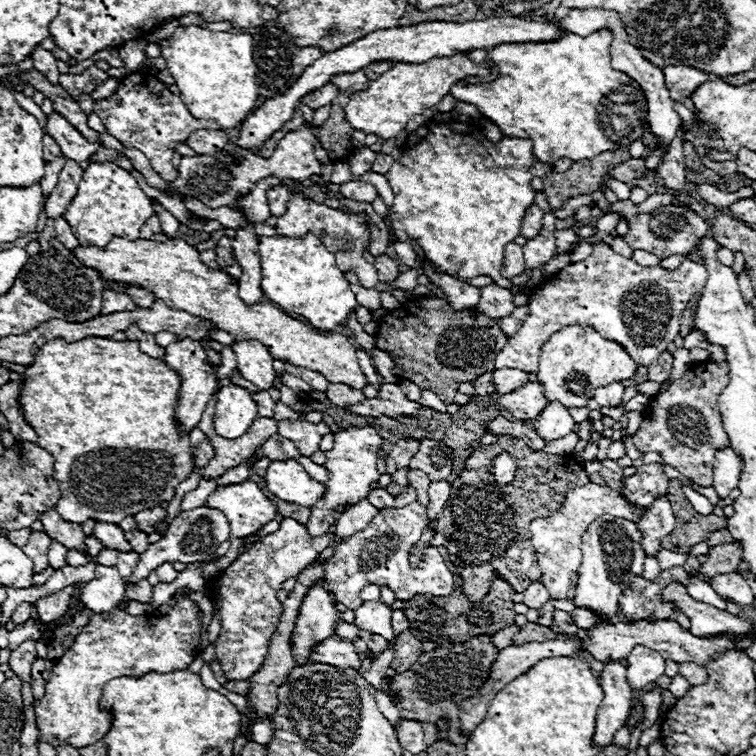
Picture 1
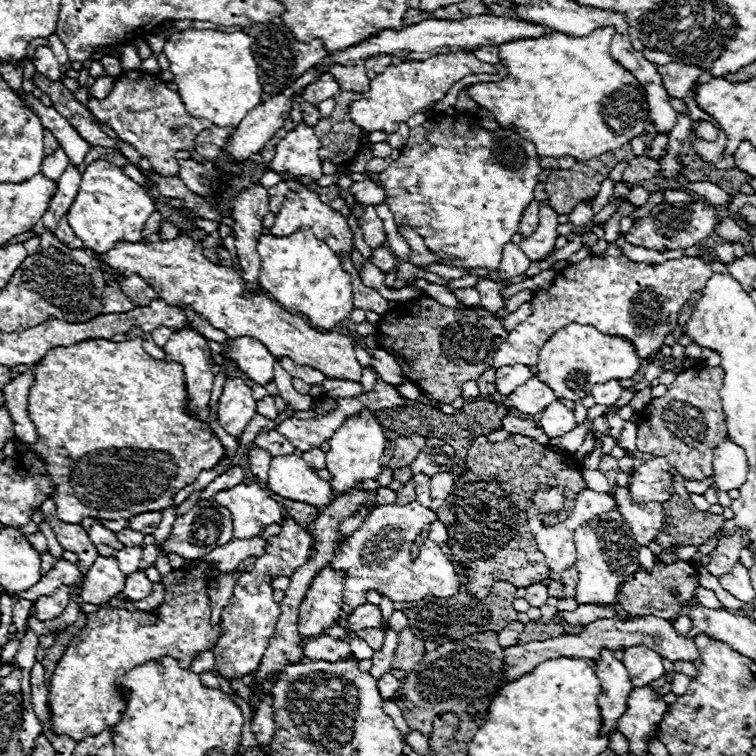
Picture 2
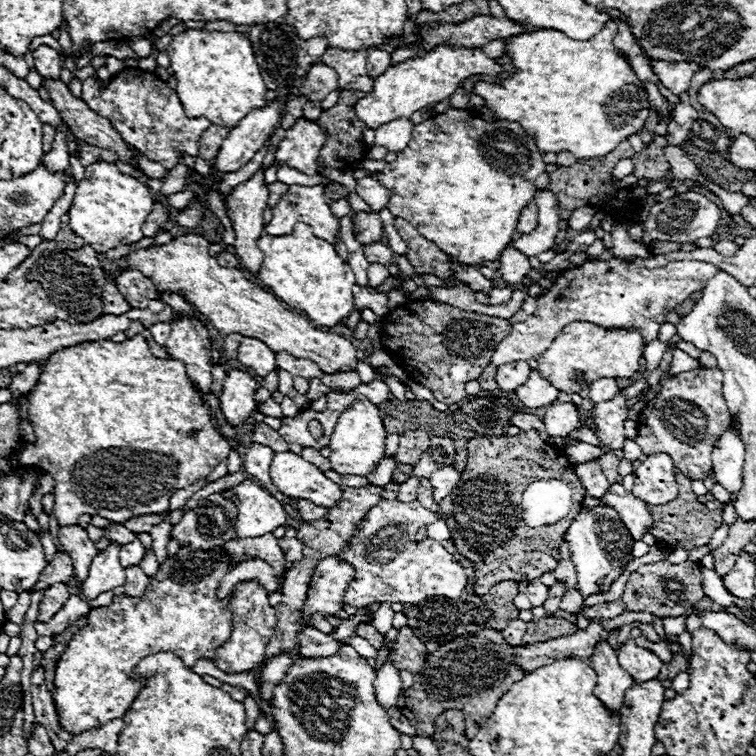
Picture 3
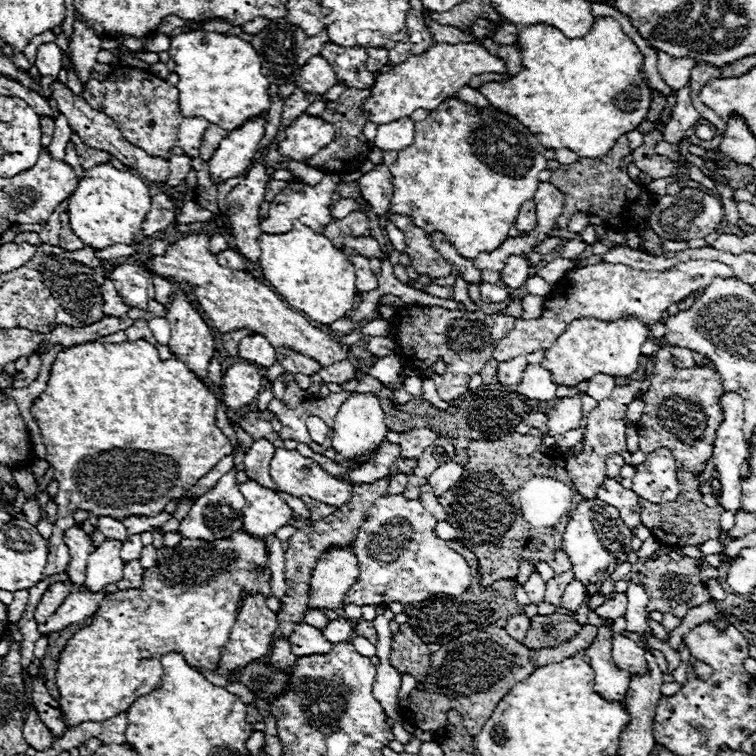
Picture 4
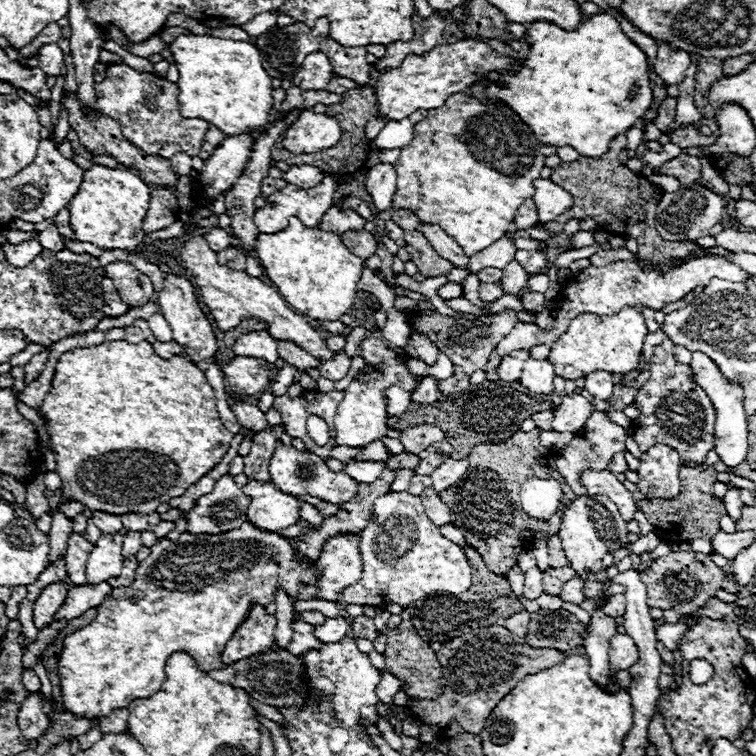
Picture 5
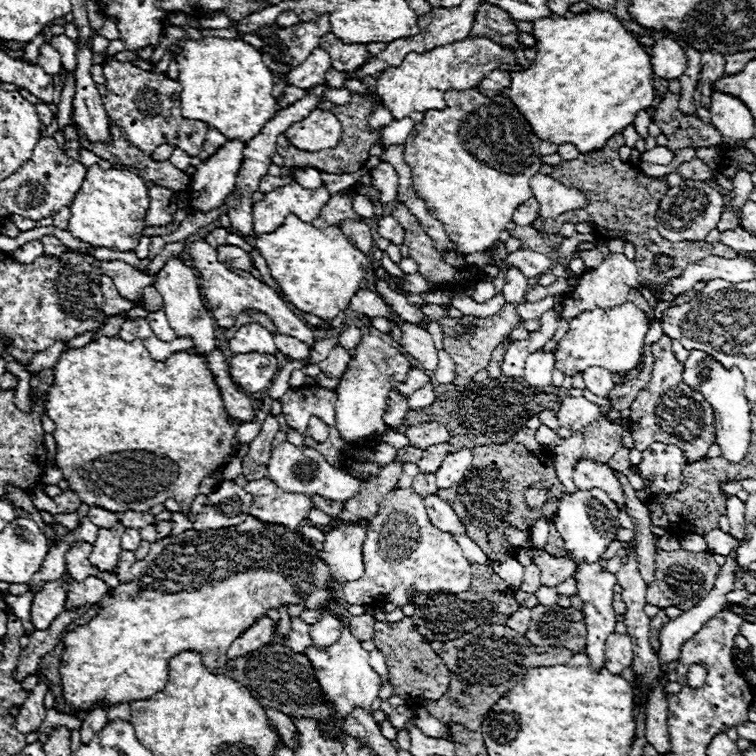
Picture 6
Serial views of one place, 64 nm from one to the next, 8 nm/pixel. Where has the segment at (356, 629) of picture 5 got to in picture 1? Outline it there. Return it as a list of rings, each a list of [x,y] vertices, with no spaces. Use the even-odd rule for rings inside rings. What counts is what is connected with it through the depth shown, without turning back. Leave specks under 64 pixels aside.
[[[360,630],[358,636],[366,642],[366,646],[368,646],[374,654],[378,654],[378,652],[382,652],[382,650],[386,648],[386,640],[384,640],[380,634],[372,634],[372,632],[368,632],[368,630]]]

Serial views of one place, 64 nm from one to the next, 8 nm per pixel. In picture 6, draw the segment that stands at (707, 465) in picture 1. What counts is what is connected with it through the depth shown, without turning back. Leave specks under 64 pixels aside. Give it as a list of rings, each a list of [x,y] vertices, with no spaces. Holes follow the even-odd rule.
[[[662,336],[658,342],[654,342],[652,352],[656,356],[652,378],[646,384],[646,388],[638,392],[636,400],[630,406],[628,416],[628,428],[634,438],[634,448],[642,452],[652,442],[666,442],[666,444],[678,444],[678,448],[686,452],[688,462],[706,458],[708,448],[716,440],[716,422],[710,404],[702,398],[700,392],[682,384],[684,364],[676,360],[668,336]]]

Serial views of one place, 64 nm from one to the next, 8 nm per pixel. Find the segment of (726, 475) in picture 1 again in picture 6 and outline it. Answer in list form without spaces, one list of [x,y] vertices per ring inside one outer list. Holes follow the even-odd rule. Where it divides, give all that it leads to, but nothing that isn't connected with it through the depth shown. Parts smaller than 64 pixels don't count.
[[[690,350],[688,360],[684,362],[684,374],[682,374],[684,384],[690,384],[696,388],[706,402],[710,402],[716,418],[716,440],[722,448],[722,456],[730,462],[740,462],[746,456],[748,444],[750,444],[750,404],[744,394],[744,376],[742,372],[732,366],[726,370],[718,360],[714,360],[710,354],[702,350]],[[730,496],[728,498],[728,512],[726,512],[726,516],[730,520],[730,532],[728,534],[732,538],[736,538],[738,542],[742,542],[744,536],[746,536],[746,518],[744,518],[744,514],[746,514],[744,502],[738,500],[736,496]]]

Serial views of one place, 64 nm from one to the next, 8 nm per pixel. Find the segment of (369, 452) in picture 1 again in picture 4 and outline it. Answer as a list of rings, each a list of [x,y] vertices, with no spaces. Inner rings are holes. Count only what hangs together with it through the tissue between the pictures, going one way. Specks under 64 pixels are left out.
[[[352,392],[348,396],[348,400],[340,406],[334,426],[332,426],[332,448],[338,452],[338,456],[334,458],[336,462],[342,460],[352,460],[358,454],[364,454],[366,450],[374,450],[378,448],[384,440],[386,440],[386,424],[384,424],[384,410],[380,406],[380,398],[374,394],[360,394],[360,392]]]

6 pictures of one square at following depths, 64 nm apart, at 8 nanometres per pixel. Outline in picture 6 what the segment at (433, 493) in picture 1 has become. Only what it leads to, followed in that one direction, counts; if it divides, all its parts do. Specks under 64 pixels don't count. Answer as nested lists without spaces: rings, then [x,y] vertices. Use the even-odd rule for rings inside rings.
[[[462,448],[454,454],[448,454],[446,460],[442,462],[440,470],[434,472],[436,486],[438,488],[454,486],[458,480],[462,480],[464,472],[470,468],[470,464],[472,464],[472,450],[470,448]]]

